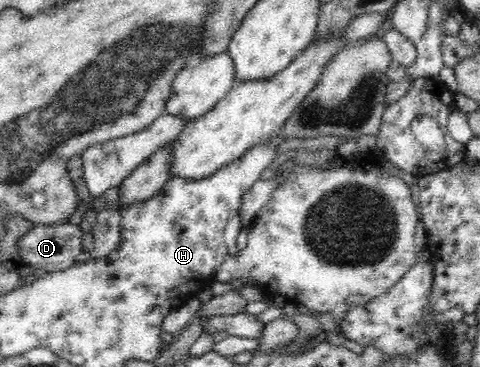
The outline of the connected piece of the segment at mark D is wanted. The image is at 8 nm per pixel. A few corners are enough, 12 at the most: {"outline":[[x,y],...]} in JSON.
{"outline":[[70,222],[35,223],[17,242],[29,269],[76,263],[84,232]]}

